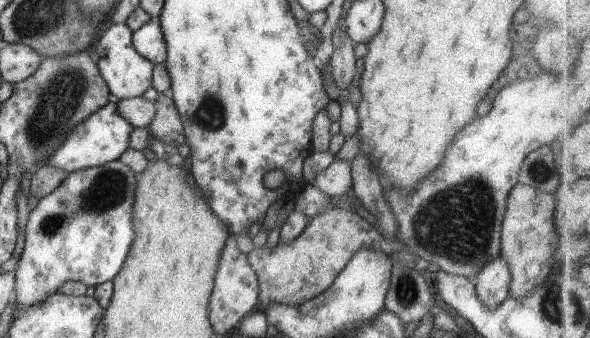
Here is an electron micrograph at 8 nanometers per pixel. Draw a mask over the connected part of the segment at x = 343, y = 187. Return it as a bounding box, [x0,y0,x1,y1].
[310,156,351,197]

